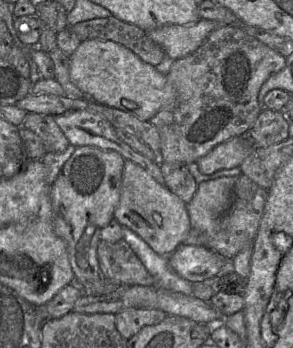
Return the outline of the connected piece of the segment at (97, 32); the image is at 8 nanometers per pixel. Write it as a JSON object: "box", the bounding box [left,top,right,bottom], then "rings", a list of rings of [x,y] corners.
{"box":[68,16,165,67],"rings":[[[114,16],[95,18],[68,26],[80,41],[109,40],[133,51],[142,61],[156,67],[165,56],[164,50],[139,27]]]}

